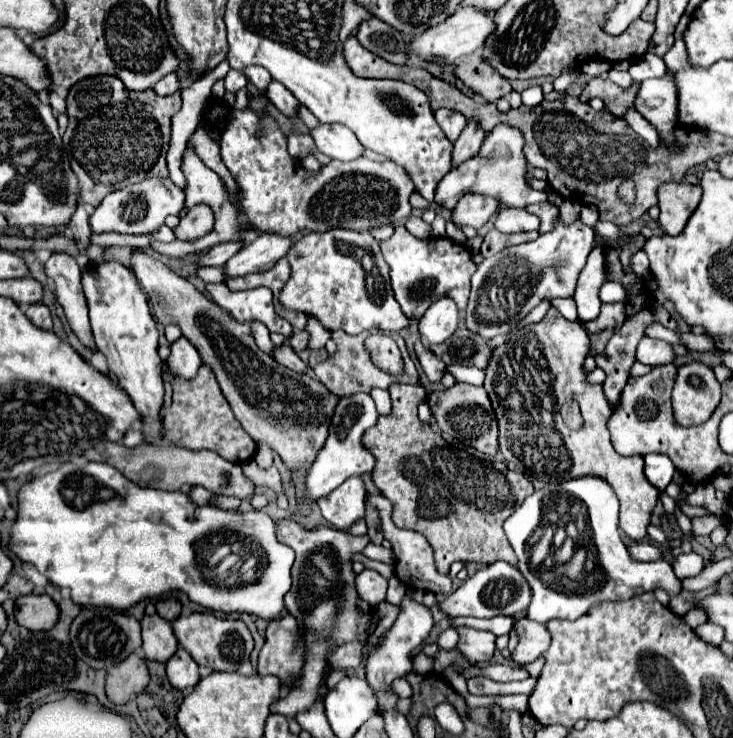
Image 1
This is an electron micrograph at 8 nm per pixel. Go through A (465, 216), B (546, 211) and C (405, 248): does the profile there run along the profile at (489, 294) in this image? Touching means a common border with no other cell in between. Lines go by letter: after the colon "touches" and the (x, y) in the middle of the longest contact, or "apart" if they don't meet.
A: apart
B: touches (553, 227)
C: touches (470, 289)

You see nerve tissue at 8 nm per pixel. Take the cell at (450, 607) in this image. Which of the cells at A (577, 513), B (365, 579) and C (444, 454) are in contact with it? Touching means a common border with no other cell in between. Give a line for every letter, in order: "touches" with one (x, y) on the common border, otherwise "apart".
A: touches (529, 584)
B: apart
C: touches (500, 560)

